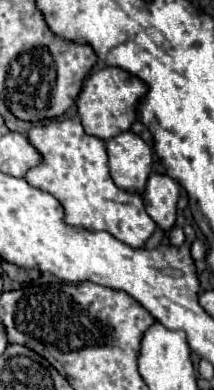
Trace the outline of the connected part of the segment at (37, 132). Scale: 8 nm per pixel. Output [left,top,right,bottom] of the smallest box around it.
[27,119,155,247]

